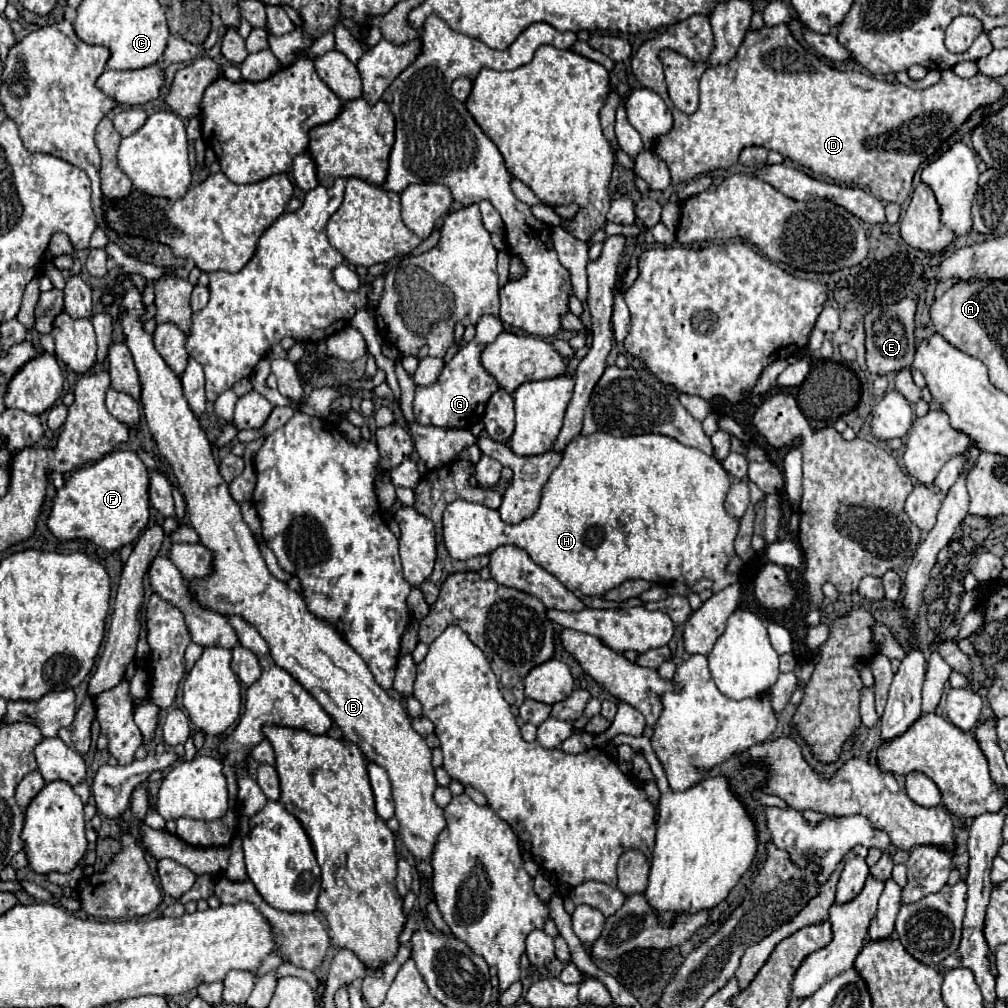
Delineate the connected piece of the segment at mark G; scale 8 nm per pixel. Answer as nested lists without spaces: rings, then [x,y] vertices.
[[[486,314],[480,318],[480,322],[476,324],[474,340],[470,344],[466,344],[462,350],[458,350],[458,354],[444,366],[438,380],[432,386],[416,388],[414,416],[416,416],[418,424],[426,424],[426,426],[432,424],[432,426],[442,426],[442,428],[472,428],[474,424],[478,424],[482,420],[486,402],[500,386],[496,384],[496,378],[490,376],[482,368],[480,352],[486,348],[486,344],[496,340],[496,336],[504,330],[506,328],[498,316]]]

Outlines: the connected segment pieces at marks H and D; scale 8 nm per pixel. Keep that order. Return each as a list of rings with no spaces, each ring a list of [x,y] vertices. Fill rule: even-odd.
[[[596,432],[590,436],[576,436],[566,446],[560,466],[550,474],[550,478],[542,490],[542,500],[540,500],[540,506],[534,516],[512,526],[512,524],[504,524],[496,510],[490,510],[482,504],[456,500],[456,502],[448,504],[448,508],[444,510],[444,544],[450,552],[450,556],[456,560],[468,560],[468,558],[474,558],[480,554],[490,554],[498,546],[506,546],[506,544],[520,546],[522,550],[526,550],[530,554],[530,558],[538,566],[542,566],[546,572],[556,576],[568,590],[576,592],[578,596],[604,596],[608,590],[620,586],[622,582],[638,580],[638,578],[644,578],[650,582],[684,582],[688,586],[692,586],[694,582],[698,582],[702,578],[710,578],[710,580],[714,580],[714,592],[720,592],[722,588],[726,588],[728,584],[738,580],[738,576],[732,576],[726,572],[726,564],[734,558],[734,538],[736,538],[738,526],[740,526],[740,520],[736,520],[734,516],[728,516],[724,510],[724,498],[726,498],[728,490],[730,490],[730,478],[728,478],[726,470],[722,468],[722,464],[718,460],[714,460],[712,456],[700,452],[698,448],[684,446],[678,440],[662,436],[662,434],[640,434],[640,436],[618,438],[618,436],[612,436],[606,432]]]
[[[696,14],[688,20],[680,20],[668,26],[656,38],[646,40],[632,56],[632,73],[636,80],[646,88],[656,90],[674,116],[670,132],[658,136],[652,146],[654,154],[666,162],[672,184],[688,182],[700,174],[718,168],[726,170],[738,162],[738,154],[742,148],[762,146],[766,150],[780,152],[782,156],[794,160],[800,166],[810,168],[816,174],[828,176],[844,184],[868,186],[876,198],[882,198],[884,202],[902,204],[912,192],[912,176],[918,170],[918,166],[924,160],[928,160],[976,108],[992,104],[994,100],[1004,96],[1004,88],[984,74],[976,74],[974,78],[964,80],[956,76],[952,70],[942,70],[938,84],[914,90],[900,82],[879,80],[872,75],[852,70],[836,70],[810,50],[806,68],[806,48],[794,40],[786,24],[778,24],[776,28],[764,26],[760,30],[748,30],[736,56],[728,64],[708,68],[700,78],[698,110],[694,114],[684,114],[672,104],[672,100],[666,94],[664,68],[658,54],[662,48],[672,48],[693,62],[706,62],[714,48],[713,42],[708,16]]]

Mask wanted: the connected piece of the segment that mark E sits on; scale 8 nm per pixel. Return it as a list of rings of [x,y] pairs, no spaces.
[[[904,298],[898,304],[872,310],[866,314],[866,366],[872,374],[886,376],[898,372],[900,368],[910,368],[916,344],[914,344],[914,312],[916,302],[912,298]]]

